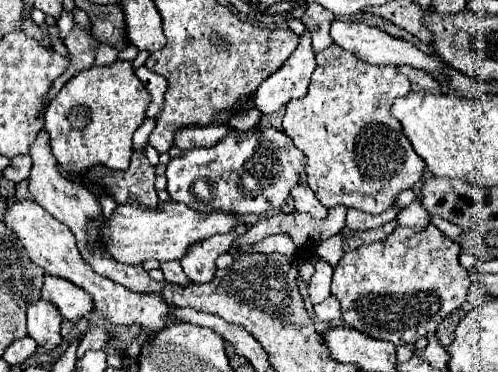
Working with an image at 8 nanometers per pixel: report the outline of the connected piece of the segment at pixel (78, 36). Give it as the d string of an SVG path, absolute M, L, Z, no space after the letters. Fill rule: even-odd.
M78 27L72 29L72 33L68 35L68 39L64 39L64 45L68 49L68 69L54 81L54 87L48 91L48 99L44 101L46 105L58 95L58 91L62 89L62 85L74 77L76 73L90 69L94 63L94 49L98 47L98 41L90 35L90 31L82 31Z

